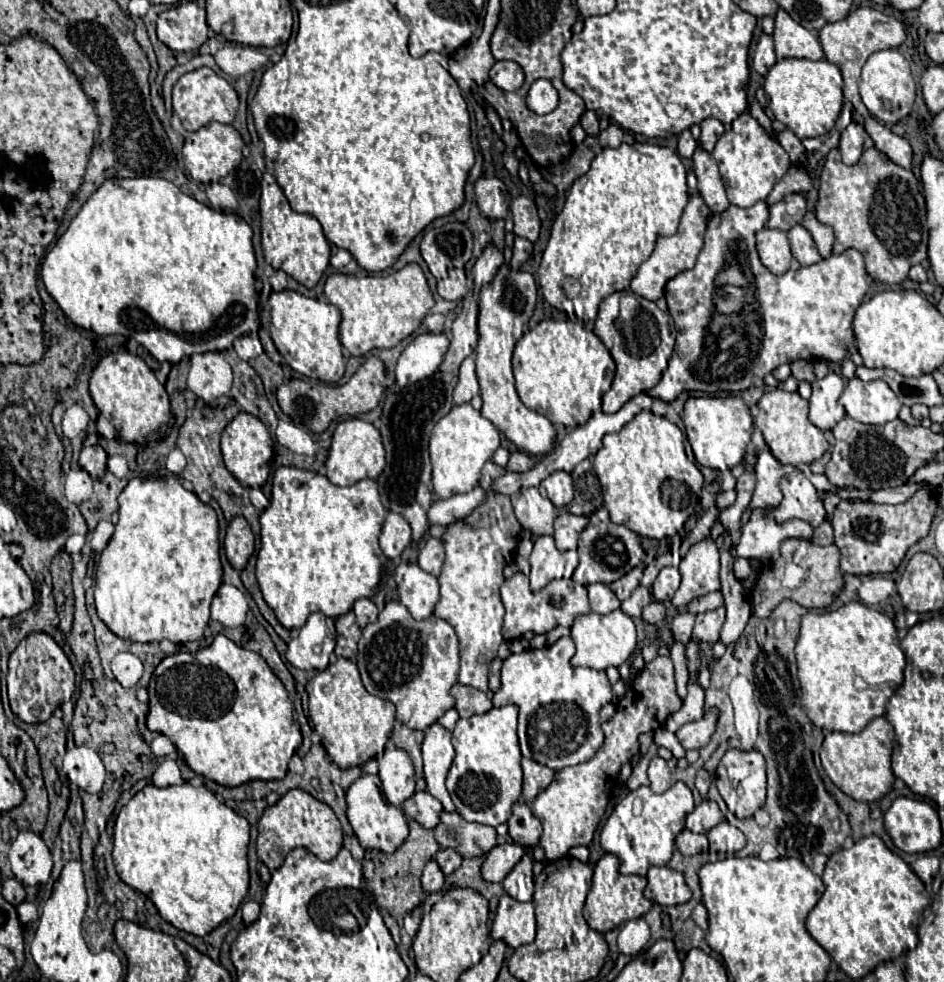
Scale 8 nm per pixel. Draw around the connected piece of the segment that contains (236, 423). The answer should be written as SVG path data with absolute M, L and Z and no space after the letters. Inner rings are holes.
M239 412L221 434L221 452L225 458L227 470L241 482L241 486L261 488L265 484L265 480L271 472L273 440L269 436L269 430L265 428L265 424L259 418L247 414L247 412Z

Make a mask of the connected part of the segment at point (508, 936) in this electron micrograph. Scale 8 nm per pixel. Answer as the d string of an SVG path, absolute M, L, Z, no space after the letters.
M509 894L501 896L491 926L491 936L503 940L511 948L531 944L535 940L535 906L533 902L517 902Z

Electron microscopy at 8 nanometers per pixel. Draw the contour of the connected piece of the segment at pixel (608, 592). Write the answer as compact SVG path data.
M591 584L589 586L589 604L591 612L597 614L611 614L621 606L621 600L613 594L613 590L607 584Z

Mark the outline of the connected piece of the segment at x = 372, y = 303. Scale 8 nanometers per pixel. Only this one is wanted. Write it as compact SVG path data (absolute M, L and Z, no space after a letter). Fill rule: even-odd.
M407 264L389 276L331 274L325 282L325 298L339 308L339 338L351 356L365 356L373 348L393 348L411 336L435 300L417 264Z

